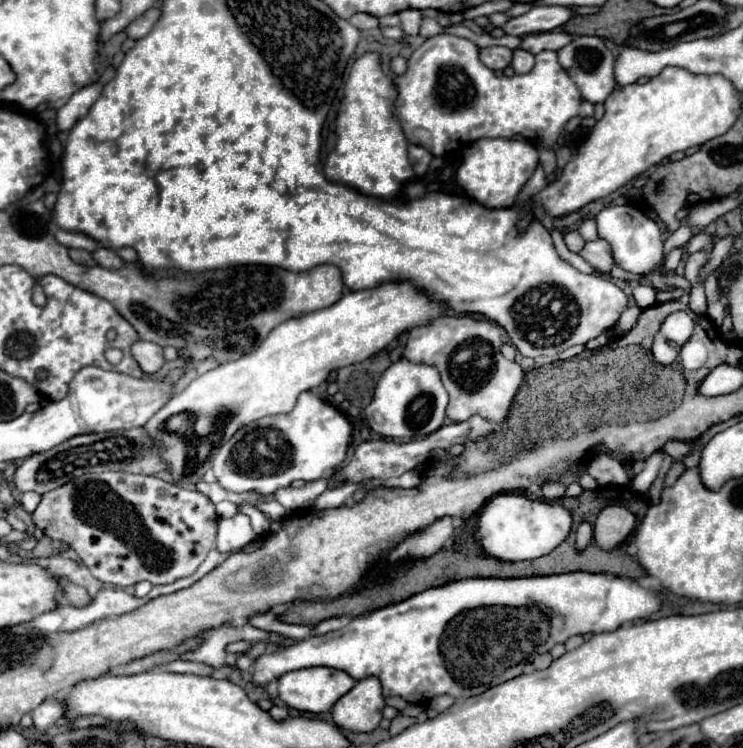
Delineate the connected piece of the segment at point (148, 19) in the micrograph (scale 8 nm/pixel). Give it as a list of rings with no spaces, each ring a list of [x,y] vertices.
[[[149,8],[143,16],[139,16],[137,20],[133,20],[127,28],[125,28],[125,32],[127,32],[127,36],[131,38],[131,40],[139,40],[139,38],[143,38],[143,36],[147,36],[149,32],[151,32],[151,28],[153,28],[153,24],[159,20],[159,8]]]

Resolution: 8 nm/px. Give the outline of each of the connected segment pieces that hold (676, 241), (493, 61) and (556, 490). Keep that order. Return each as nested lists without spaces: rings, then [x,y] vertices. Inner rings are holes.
[[[681,226],[681,228],[677,228],[677,230],[671,234],[671,238],[665,242],[665,252],[671,252],[671,250],[683,246],[691,236],[693,236],[693,230],[691,230],[689,226]]]
[[[503,46],[481,48],[481,60],[491,70],[505,70],[507,66],[511,66],[511,50]]]
[[[543,484],[541,492],[543,492],[541,496],[543,496],[545,500],[549,500],[549,502],[559,500],[559,496],[561,496],[561,498],[565,496],[565,488],[563,488],[563,484]]]

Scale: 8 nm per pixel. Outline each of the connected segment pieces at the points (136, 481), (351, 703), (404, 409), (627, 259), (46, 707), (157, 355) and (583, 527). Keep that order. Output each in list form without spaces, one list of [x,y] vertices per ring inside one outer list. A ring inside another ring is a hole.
[[[103,472],[83,474],[81,478],[75,478],[65,486],[43,494],[43,500],[31,518],[49,538],[69,544],[95,578],[105,584],[125,588],[141,580],[147,580],[153,586],[161,586],[191,576],[215,544],[219,516],[213,502],[197,490],[185,490],[157,476]]]
[[[377,678],[359,680],[345,696],[341,696],[331,714],[333,722],[351,732],[373,732],[381,722],[381,710],[385,706],[381,684]]]
[[[401,358],[381,374],[373,400],[365,408],[365,422],[375,434],[383,438],[423,440],[443,426],[447,404],[449,396],[447,390],[443,388],[443,382],[439,380],[439,370],[431,368],[431,364],[411,364],[411,360]],[[395,428],[409,428],[409,430],[395,430]]]
[[[609,206],[601,210],[595,218],[599,238],[607,240],[613,248],[615,264],[621,266],[627,272],[633,274],[649,274],[653,268],[657,268],[659,260],[665,258],[663,242],[661,242],[661,230],[657,222],[633,206]]]
[[[61,698],[45,700],[43,704],[39,704],[39,706],[31,712],[31,716],[33,716],[33,726],[35,726],[39,732],[45,732],[45,730],[49,730],[51,726],[55,726],[55,722],[57,722],[59,718],[65,716],[65,710],[67,710],[65,700],[61,700]]]
[[[139,340],[133,344],[133,358],[139,362],[141,370],[145,374],[157,374],[163,364],[165,364],[165,358],[163,358],[163,348],[157,346],[157,344],[151,344],[151,342],[145,342],[145,340]]]
[[[581,522],[577,528],[577,550],[583,550],[593,536],[593,528],[587,522]]]

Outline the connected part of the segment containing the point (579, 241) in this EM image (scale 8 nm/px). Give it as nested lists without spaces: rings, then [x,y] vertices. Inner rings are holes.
[[[567,232],[567,234],[565,234],[565,244],[567,244],[567,248],[569,248],[571,252],[579,254],[579,252],[583,250],[585,240],[579,236],[579,232]]]

